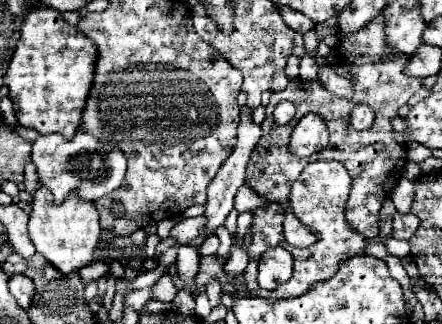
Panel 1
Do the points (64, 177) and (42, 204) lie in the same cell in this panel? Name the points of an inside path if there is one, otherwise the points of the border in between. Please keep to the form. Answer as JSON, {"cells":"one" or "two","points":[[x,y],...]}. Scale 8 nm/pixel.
{"cells":"two","points":[[39,183],[42,184],[42,187],[50,190],[53,204],[62,204],[72,194],[76,194],[78,199],[94,203]]}

